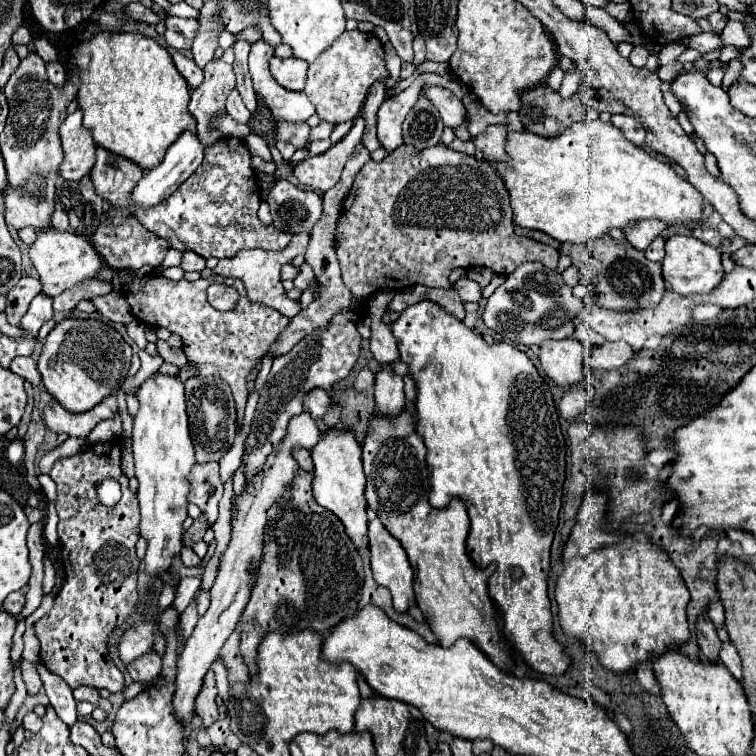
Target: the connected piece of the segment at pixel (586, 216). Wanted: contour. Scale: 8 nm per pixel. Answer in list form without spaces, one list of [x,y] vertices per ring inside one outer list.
[[[599,119],[595,121],[583,121],[583,123],[573,123],[571,127],[567,127],[561,135],[557,137],[539,137],[535,133],[529,131],[521,131],[521,133],[507,133],[505,139],[505,153],[507,153],[507,161],[489,161],[487,163],[497,171],[497,175],[503,179],[509,197],[511,197],[511,207],[513,207],[513,223],[525,229],[537,229],[543,231],[547,235],[551,235],[557,241],[571,241],[571,243],[585,243],[589,239],[599,239],[601,235],[605,235],[611,227],[617,229],[625,229],[625,225],[629,221],[637,221],[637,219],[651,219],[651,217],[659,217],[663,219],[667,225],[695,225],[701,223],[701,211],[703,211],[703,199],[701,193],[683,177],[679,177],[671,165],[655,159],[653,155],[649,155],[645,149],[633,145],[631,141],[627,141],[621,131],[617,131],[617,127],[613,127],[611,123],[603,123]]]

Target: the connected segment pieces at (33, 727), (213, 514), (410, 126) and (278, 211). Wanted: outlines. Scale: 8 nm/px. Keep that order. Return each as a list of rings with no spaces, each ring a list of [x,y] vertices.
[[[31,711],[31,713],[27,713],[25,717],[23,717],[23,721],[21,721],[21,727],[25,729],[25,731],[31,731],[31,733],[37,733],[39,729],[41,729],[41,719]]]
[[[215,461],[195,463],[187,479],[191,485],[189,503],[195,503],[213,525],[217,519],[217,505],[223,495],[223,485],[219,479],[219,465]]]
[[[419,97],[403,121],[403,143],[413,145],[419,151],[425,147],[435,147],[441,143],[441,131],[443,123],[437,109],[427,103],[425,97]]]
[[[277,181],[267,201],[271,205],[273,223],[281,231],[311,231],[321,217],[321,197],[311,189],[301,189],[291,181]]]

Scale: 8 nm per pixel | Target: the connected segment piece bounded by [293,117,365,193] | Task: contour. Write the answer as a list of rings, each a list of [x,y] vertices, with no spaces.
[[[357,117],[357,121],[353,123],[351,131],[347,133],[345,139],[341,139],[339,143],[335,143],[329,151],[315,155],[315,157],[307,157],[305,161],[297,163],[293,167],[293,175],[297,177],[297,181],[305,187],[311,189],[319,189],[319,191],[329,191],[331,187],[337,185],[339,175],[343,171],[343,165],[347,161],[347,157],[355,151],[355,147],[361,143],[361,135],[363,135],[365,123],[361,123],[361,117]]]

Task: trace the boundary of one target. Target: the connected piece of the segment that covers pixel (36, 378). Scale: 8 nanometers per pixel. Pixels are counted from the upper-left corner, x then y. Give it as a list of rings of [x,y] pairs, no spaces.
[[[17,357],[17,359],[13,359],[11,371],[21,375],[23,379],[27,379],[31,385],[41,387],[41,375],[39,375],[39,369],[37,369],[37,363],[33,361],[33,357]]]

